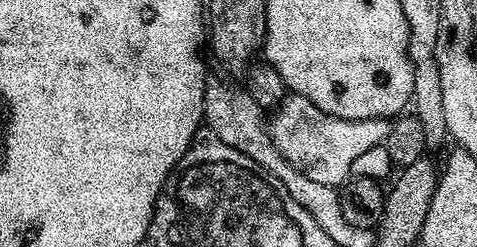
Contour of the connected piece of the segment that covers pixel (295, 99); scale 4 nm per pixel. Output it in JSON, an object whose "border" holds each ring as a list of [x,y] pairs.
{"border":[[[287,94],[269,113],[270,137],[280,154],[296,170],[308,174],[316,182],[342,186],[351,179],[354,165],[359,163],[374,147],[385,145],[391,121],[345,120],[320,110],[307,96]]]}

